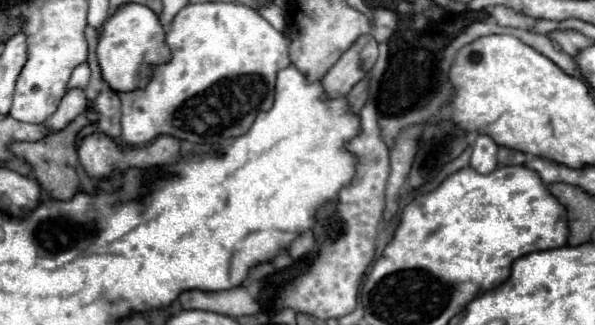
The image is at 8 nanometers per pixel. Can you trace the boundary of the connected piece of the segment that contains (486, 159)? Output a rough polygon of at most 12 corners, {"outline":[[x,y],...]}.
{"outline":[[478,135],[470,167],[492,173],[498,167],[498,145],[488,135]]}

